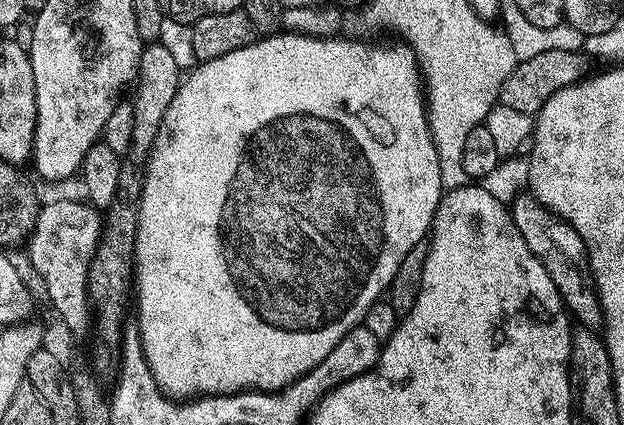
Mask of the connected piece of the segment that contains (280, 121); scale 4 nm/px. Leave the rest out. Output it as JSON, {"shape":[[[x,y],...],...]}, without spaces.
{"shape":[[[274,34],[264,38],[254,39],[253,43],[239,50],[231,50],[231,54],[223,54],[223,58],[206,60],[198,63],[193,73],[184,77],[183,83],[177,90],[177,98],[167,106],[157,131],[157,137],[148,157],[149,165],[143,168],[143,202],[137,206],[137,233],[133,239],[131,259],[131,276],[137,279],[137,329],[135,335],[141,341],[141,349],[153,380],[164,395],[170,398],[200,398],[203,396],[224,396],[256,390],[259,392],[277,392],[281,388],[293,384],[301,376],[307,375],[335,346],[364,321],[367,310],[372,304],[378,303],[388,293],[389,284],[395,278],[395,270],[399,270],[399,262],[411,254],[411,250],[422,243],[430,235],[433,214],[437,203],[443,195],[440,182],[440,170],[436,158],[436,150],[429,133],[426,105],[423,103],[423,83],[421,73],[413,51],[408,46],[400,46],[394,52],[384,52],[381,48],[368,48],[364,39],[341,38],[338,44],[333,38],[318,38],[300,34]]]}

